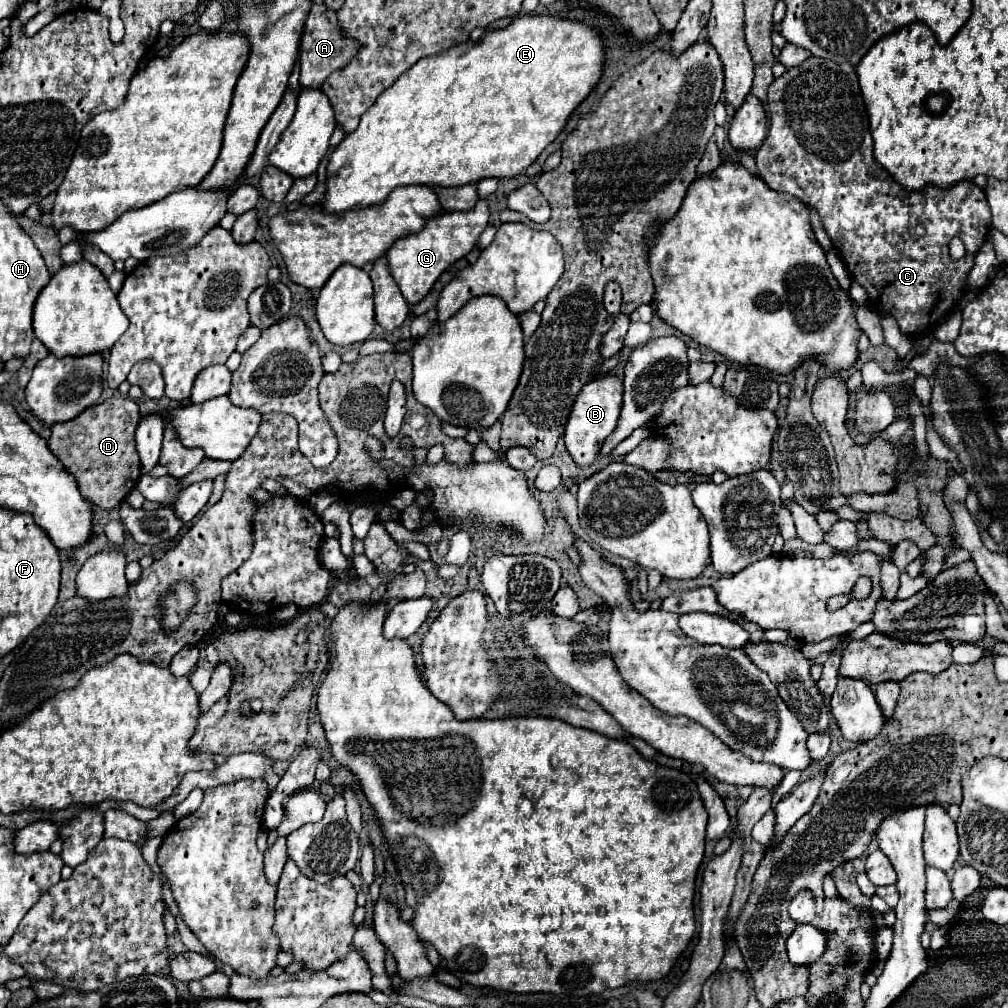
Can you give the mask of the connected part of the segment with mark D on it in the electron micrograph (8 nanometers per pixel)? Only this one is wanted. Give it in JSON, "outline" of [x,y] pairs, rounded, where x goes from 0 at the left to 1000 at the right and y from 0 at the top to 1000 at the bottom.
{"outline":[[[109,394],[103,400],[91,402],[65,422],[50,426],[48,443],[73,469],[79,489],[101,505],[115,505],[123,493],[135,485],[139,475],[139,457],[133,443],[133,426],[139,408],[135,398],[127,394]]]}

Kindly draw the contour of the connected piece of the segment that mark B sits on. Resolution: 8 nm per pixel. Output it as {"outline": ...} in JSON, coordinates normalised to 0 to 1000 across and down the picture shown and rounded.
{"outline":[[[601,370],[601,372],[585,378],[585,382],[579,382],[577,390],[573,392],[573,398],[569,400],[569,406],[565,410],[565,418],[560,428],[562,445],[573,463],[589,461],[591,453],[595,451],[597,439],[611,426],[615,406],[617,406],[617,378],[609,370]]]}

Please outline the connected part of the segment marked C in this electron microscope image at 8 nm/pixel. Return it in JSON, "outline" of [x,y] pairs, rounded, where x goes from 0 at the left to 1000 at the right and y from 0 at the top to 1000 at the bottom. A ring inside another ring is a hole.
{"outline":[[[802,57],[796,64],[780,70],[776,76],[768,78],[764,88],[762,88],[762,102],[764,102],[764,130],[762,130],[762,136],[758,140],[758,144],[750,150],[750,164],[752,164],[752,172],[754,176],[760,180],[760,184],[764,184],[764,188],[768,189],[776,189],[776,191],[782,191],[786,195],[792,195],[794,199],[798,199],[800,203],[806,203],[812,207],[812,211],[815,213],[815,219],[817,219],[817,227],[827,243],[827,247],[831,249],[831,253],[835,255],[835,259],[839,261],[839,267],[841,271],[861,289],[861,295],[863,295],[863,305],[867,309],[873,309],[873,311],[881,311],[885,313],[895,330],[907,334],[907,332],[917,332],[917,330],[923,330],[925,324],[940,311],[944,309],[948,303],[950,303],[950,297],[956,293],[958,289],[958,273],[964,265],[964,257],[966,257],[966,251],[972,247],[972,243],[978,239],[978,233],[982,229],[982,221],[984,221],[984,211],[982,211],[982,205],[980,205],[980,199],[978,199],[978,193],[976,193],[976,188],[972,188],[970,184],[966,184],[964,180],[950,180],[948,184],[940,186],[940,188],[935,188],[931,184],[925,184],[925,191],[923,191],[923,184],[911,188],[911,189],[901,189],[897,188],[891,180],[885,178],[885,174],[869,160],[867,156],[867,144],[865,144],[865,134],[863,134],[863,122],[861,122],[861,112],[859,112],[859,106],[857,106],[857,100],[855,100],[855,92],[853,92],[853,84],[851,84],[851,76],[849,76],[849,70],[843,63],[827,63],[823,59],[813,59],[813,57]],[[946,235],[952,235],[956,245],[958,245],[958,253],[954,257],[944,257],[942,251],[940,251],[940,241],[946,237]]]}

